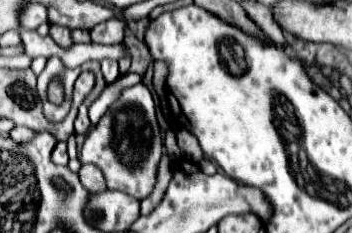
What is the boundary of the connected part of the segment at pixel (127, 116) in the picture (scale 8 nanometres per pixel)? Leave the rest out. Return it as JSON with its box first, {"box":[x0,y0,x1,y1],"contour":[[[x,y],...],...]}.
{"box":[80,83,162,199],"contour":[[[144,83],[122,91],[116,103],[108,107],[96,127],[86,135],[80,151],[82,163],[94,163],[102,169],[108,189],[128,193],[136,199],[144,199],[152,193],[156,183],[156,169],[162,157],[162,135],[154,113],[152,93]]]}

